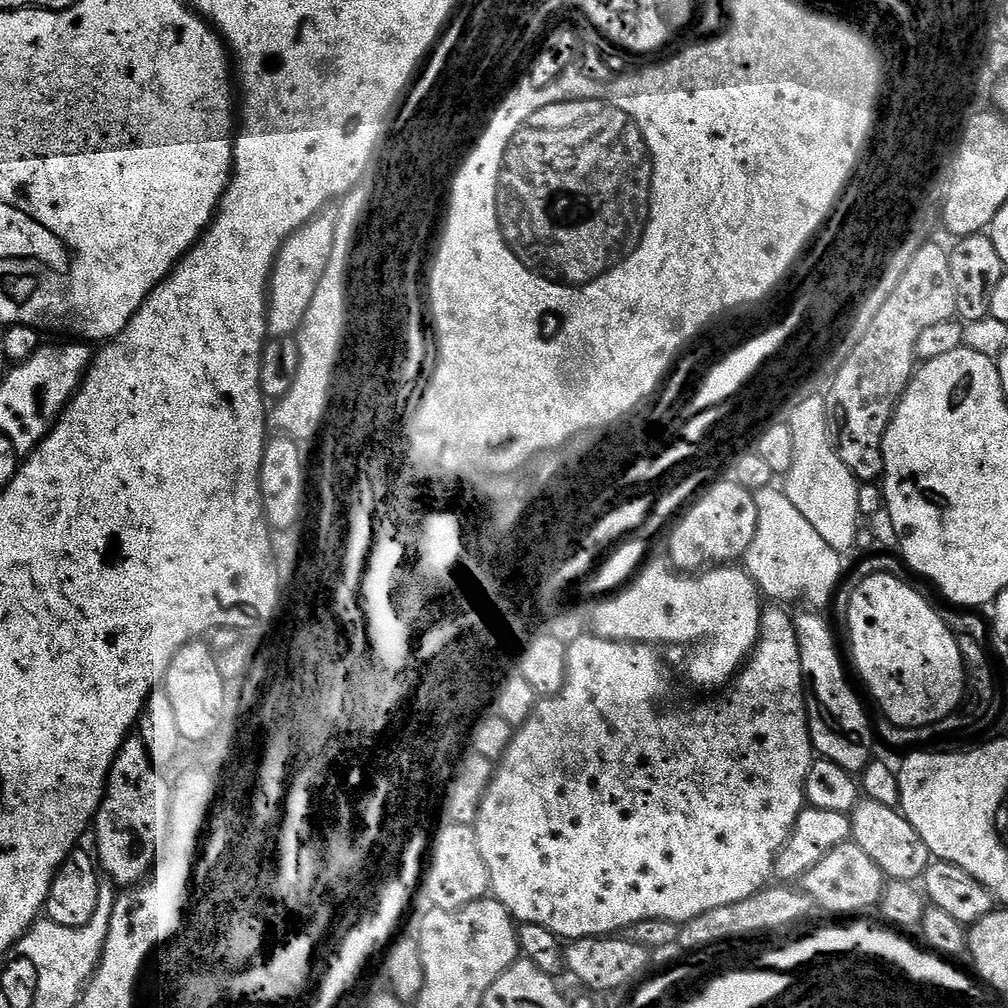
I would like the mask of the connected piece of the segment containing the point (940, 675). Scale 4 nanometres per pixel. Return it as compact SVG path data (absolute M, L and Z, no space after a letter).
M880 572L877 576L868 576L852 592L852 597L848 600L848 640L852 643L852 660L856 663L856 668L860 671L860 676L864 679L866 687L872 691L874 699L880 703L880 708L892 719L893 725L902 728L918 728L922 724L937 724L940 720L949 719L953 715L952 711L963 701L966 696L966 673L964 671L964 659L960 653L960 647L956 641L957 633L948 629L948 624L932 609L932 604L916 588L911 588L908 584L903 584L896 576L891 576L888 572Z

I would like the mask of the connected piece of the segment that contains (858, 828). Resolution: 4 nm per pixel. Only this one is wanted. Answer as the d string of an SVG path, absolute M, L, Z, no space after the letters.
M867 798L857 800L856 807L850 813L852 822L852 840L884 871L888 880L901 880L907 884L919 881L930 863L930 853L926 842L910 826L910 822L899 807L882 806Z

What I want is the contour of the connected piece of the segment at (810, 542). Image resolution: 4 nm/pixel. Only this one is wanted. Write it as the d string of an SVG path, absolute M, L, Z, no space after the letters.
M776 486L759 488L754 493L757 502L757 533L745 553L742 564L756 587L769 601L805 600L805 605L816 610L832 600L840 584L841 553L835 552L827 542L802 518L794 502Z

